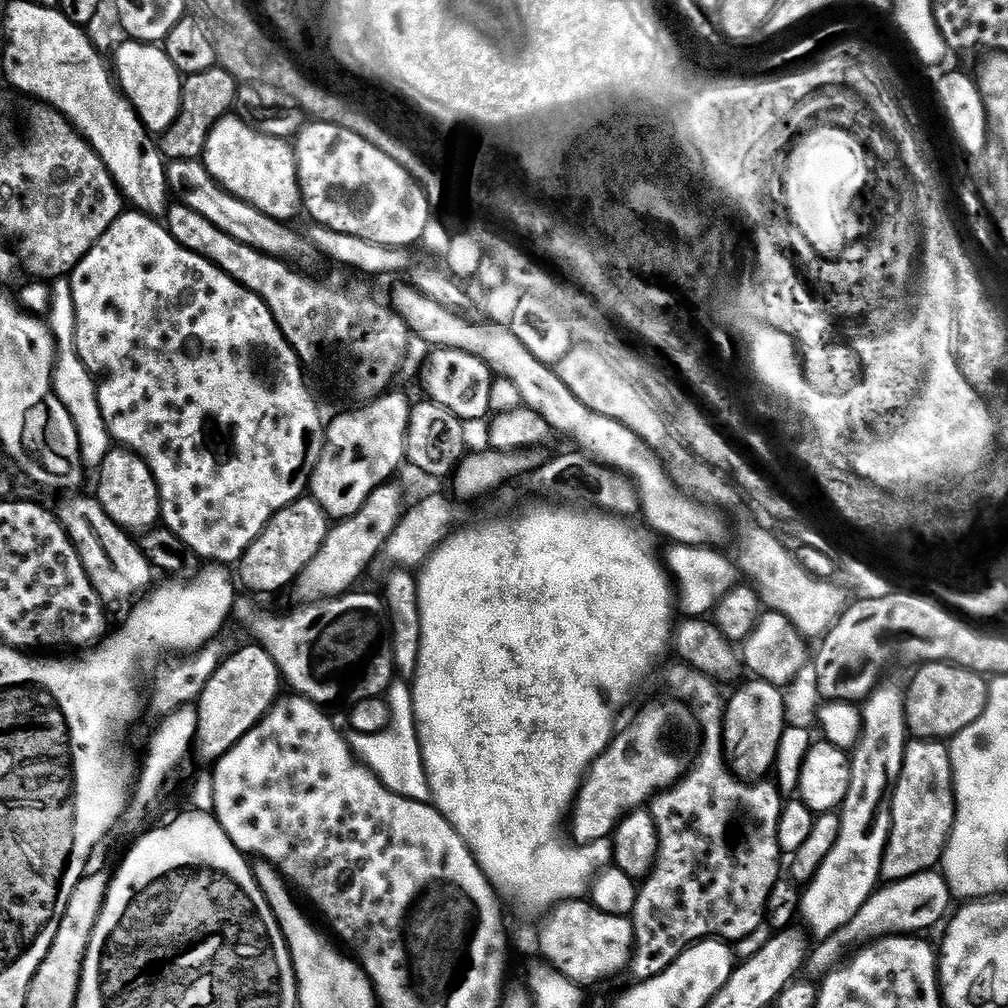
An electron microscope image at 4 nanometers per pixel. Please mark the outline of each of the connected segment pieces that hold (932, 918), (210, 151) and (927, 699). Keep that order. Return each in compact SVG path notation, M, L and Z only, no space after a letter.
M936 870L914 874L905 880L885 883L876 888L852 921L842 926L832 936L819 941L813 952L811 949L806 960L807 967L809 969L812 967L814 971L822 974L839 963L841 952L846 951L847 953L855 946L862 946L868 941L897 934L928 934L924 932L930 931L935 924L943 925L945 923L953 904L954 897L950 886L944 881L943 875Z
M229 114L210 130L202 159L206 170L210 170L227 192L242 198L242 202L250 202L250 206L262 210L262 214L285 222L292 222L296 215L301 215L296 149L288 140L262 134L246 126L239 116Z
M924 662L919 665L912 685L907 685L904 713L909 733L918 740L947 741L970 722L974 722L988 705L989 681L981 673L959 668L957 664Z

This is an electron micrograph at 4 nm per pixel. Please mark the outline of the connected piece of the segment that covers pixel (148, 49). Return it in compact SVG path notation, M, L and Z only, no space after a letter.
M127 39L122 46L116 48L114 59L114 76L120 91L136 107L140 121L148 127L149 132L163 134L178 118L184 89L182 74L174 66L174 62L170 62L163 47L155 43Z

